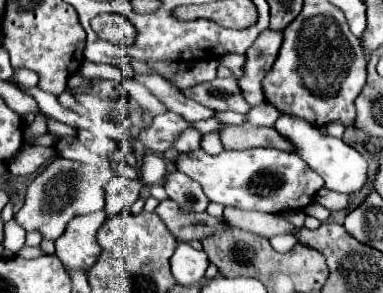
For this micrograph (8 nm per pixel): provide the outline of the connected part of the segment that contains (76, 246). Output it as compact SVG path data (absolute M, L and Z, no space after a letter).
M94 212L86 216L76 216L74 222L66 226L66 232L56 240L56 254L64 268L88 270L100 256L100 246L96 242L96 232L106 220L104 212Z

